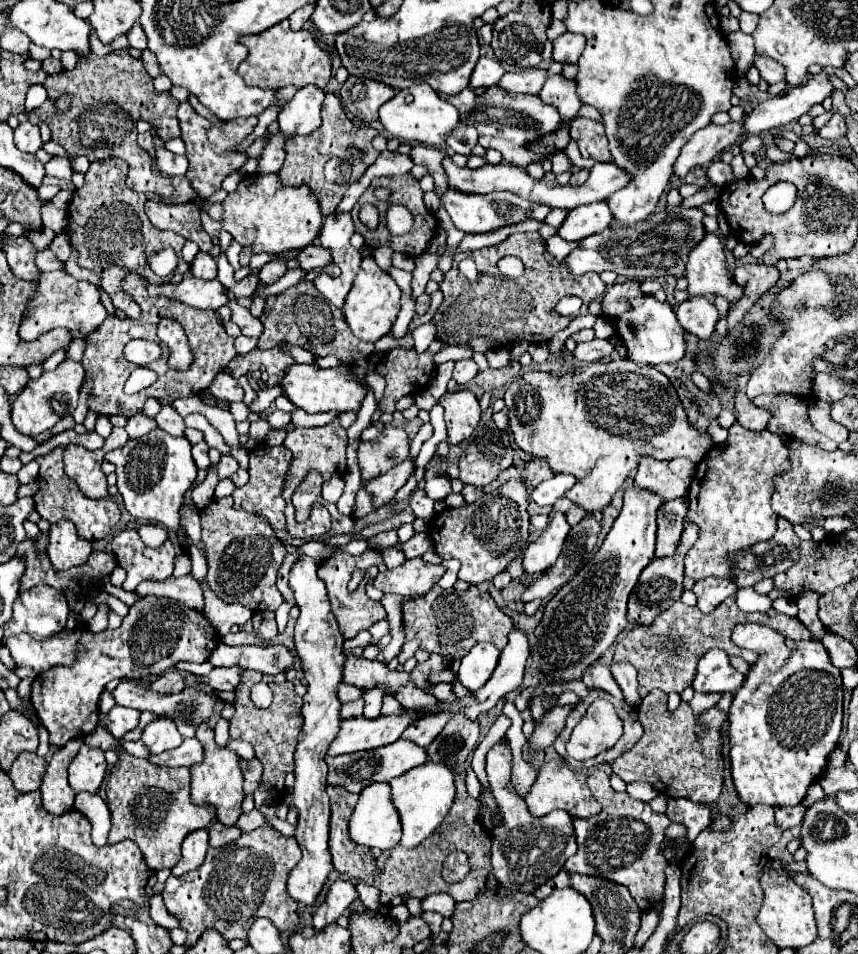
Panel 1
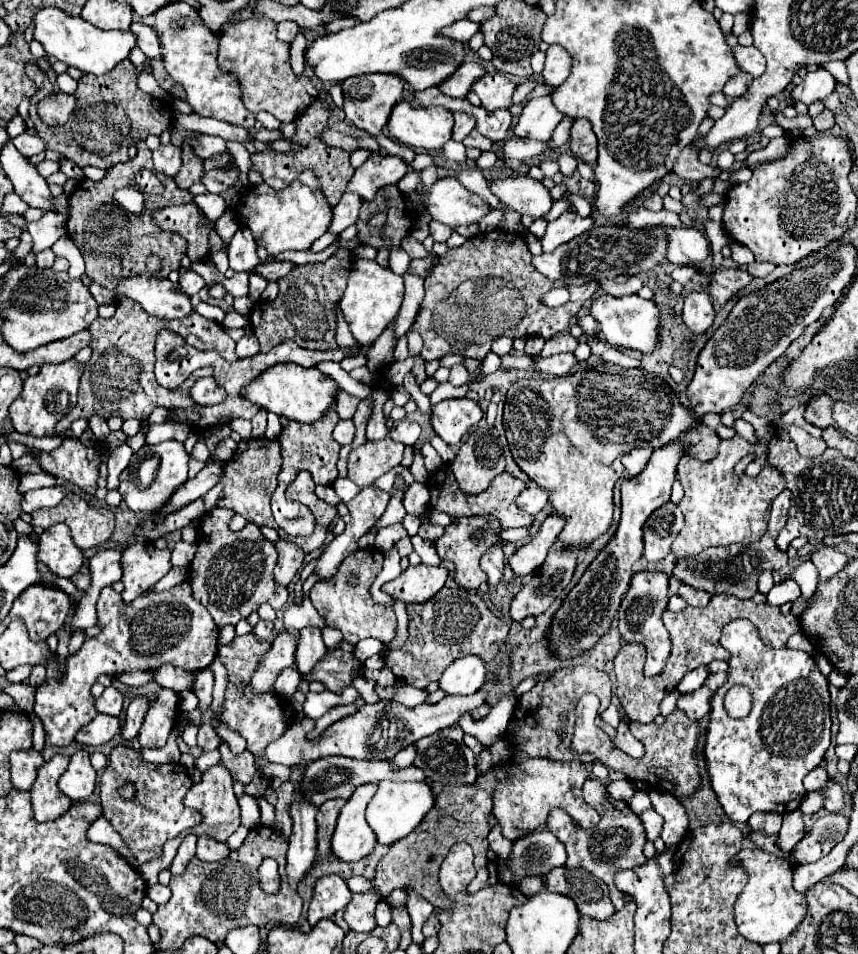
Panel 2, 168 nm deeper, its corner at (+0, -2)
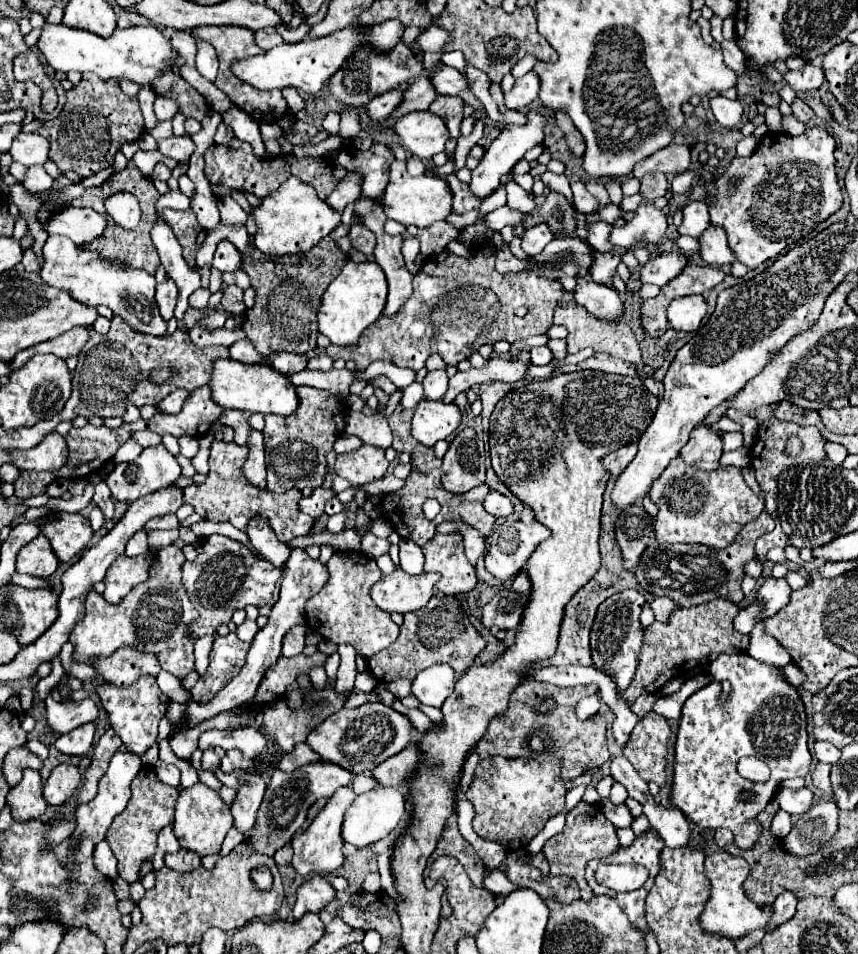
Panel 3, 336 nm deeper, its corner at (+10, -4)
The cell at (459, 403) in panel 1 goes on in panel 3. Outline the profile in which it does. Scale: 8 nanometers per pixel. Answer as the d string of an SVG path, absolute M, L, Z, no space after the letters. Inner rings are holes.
M423 399L415 407L411 435L425 447L433 447L437 441L447 439L461 425L461 411L455 403Z

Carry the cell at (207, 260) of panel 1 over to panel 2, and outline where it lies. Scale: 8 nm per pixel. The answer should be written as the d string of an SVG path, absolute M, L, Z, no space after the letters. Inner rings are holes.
M187 271L187 273L179 275L179 289L181 289L181 293L193 297L193 295L199 293L203 287L205 287L205 283L203 283L203 279L201 279L195 271Z

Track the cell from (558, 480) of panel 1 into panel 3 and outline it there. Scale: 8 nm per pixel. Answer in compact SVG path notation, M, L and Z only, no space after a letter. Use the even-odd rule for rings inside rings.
M489 491L489 495L485 497L485 509L495 517L509 517L515 513L515 505L511 503L511 499L497 491Z

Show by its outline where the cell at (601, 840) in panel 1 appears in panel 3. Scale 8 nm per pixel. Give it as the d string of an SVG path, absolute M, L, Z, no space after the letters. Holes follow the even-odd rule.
M579 801L567 813L567 825L565 825L565 829L545 843L543 853L549 859L553 875L569 875L569 877L575 877L579 885L583 885L583 883L587 883L585 881L585 865L591 859L607 857L609 853L615 853L617 849L619 849L617 827L605 817L601 805Z

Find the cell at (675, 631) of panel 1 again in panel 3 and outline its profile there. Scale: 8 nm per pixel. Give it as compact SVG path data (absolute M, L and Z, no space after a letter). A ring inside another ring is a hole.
M717 598L697 607L679 607L669 615L669 621L655 621L649 625L635 679L623 693L619 693L619 697L625 699L627 705L633 705L639 695L661 691L669 679L681 677L691 669L707 667L719 653L747 651L749 635L737 633L733 627L733 619L739 615L739 611L741 609L737 603Z

